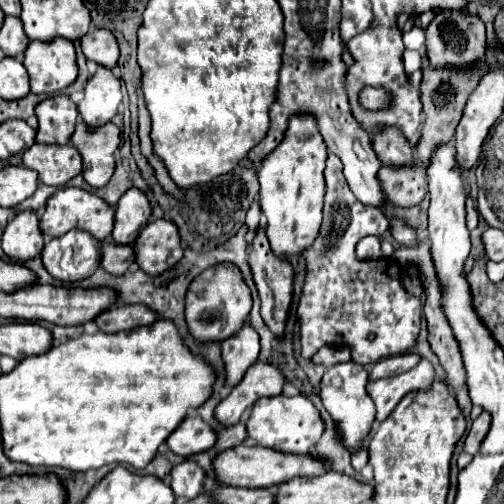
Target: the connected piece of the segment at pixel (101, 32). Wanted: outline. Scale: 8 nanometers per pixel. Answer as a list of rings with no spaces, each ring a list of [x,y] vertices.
[[[92,26],[90,32],[82,38],[82,52],[88,60],[114,68],[118,64],[118,56],[120,56],[120,48],[116,44],[116,36],[112,36],[112,32],[108,32],[108,28],[96,28]]]

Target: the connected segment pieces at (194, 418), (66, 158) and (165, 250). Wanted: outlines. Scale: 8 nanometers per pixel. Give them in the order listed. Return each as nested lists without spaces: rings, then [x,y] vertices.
[[[188,414],[188,420],[184,420],[166,440],[172,452],[180,456],[194,456],[200,452],[206,452],[216,444],[216,432],[204,420],[200,420],[198,414]]]
[[[36,142],[30,146],[22,162],[26,168],[38,172],[40,182],[48,186],[64,186],[70,178],[82,172],[82,156],[72,144],[40,144]]]
[[[166,218],[148,222],[146,228],[140,232],[134,248],[136,262],[152,276],[174,268],[184,254],[180,244],[180,232],[176,224]]]

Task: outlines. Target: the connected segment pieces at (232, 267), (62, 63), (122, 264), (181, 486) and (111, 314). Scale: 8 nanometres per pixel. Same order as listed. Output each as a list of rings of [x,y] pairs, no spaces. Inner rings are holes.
[[[216,264],[204,270],[200,276],[196,276],[196,280],[192,280],[186,294],[186,322],[190,334],[198,342],[212,342],[212,340],[222,342],[228,336],[236,334],[240,326],[246,322],[250,308],[252,296],[236,264]]]
[[[32,40],[24,52],[24,66],[28,68],[34,94],[60,92],[78,76],[76,52],[70,40],[52,40],[52,44]]]
[[[112,240],[102,244],[102,266],[110,274],[124,274],[134,262],[134,248],[130,244],[112,244]]]
[[[186,460],[172,470],[172,490],[176,496],[184,496],[188,500],[194,500],[204,490],[206,472],[200,468],[194,460]]]
[[[120,304],[118,308],[110,308],[100,314],[96,318],[96,324],[102,332],[118,332],[154,324],[158,318],[160,316],[156,316],[156,312],[148,310],[144,304]]]

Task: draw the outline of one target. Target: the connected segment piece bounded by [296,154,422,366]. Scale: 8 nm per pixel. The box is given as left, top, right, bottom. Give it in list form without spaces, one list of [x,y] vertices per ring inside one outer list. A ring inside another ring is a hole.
[[[328,154],[324,178],[326,198],[322,228],[314,244],[302,252],[306,260],[306,278],[296,310],[302,356],[312,358],[322,346],[346,346],[352,352],[352,362],[366,366],[412,348],[420,332],[422,306],[420,298],[404,292],[400,284],[402,268],[394,258],[358,260],[354,252],[354,242],[368,234],[382,234],[390,228],[386,216],[378,208],[364,206],[356,200],[344,180],[338,156]],[[370,332],[376,334],[374,340],[368,340]]]

